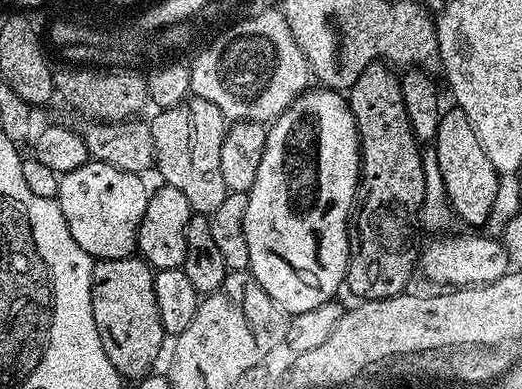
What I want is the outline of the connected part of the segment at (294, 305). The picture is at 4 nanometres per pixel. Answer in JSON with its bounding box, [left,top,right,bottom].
[244,88,362,316]

